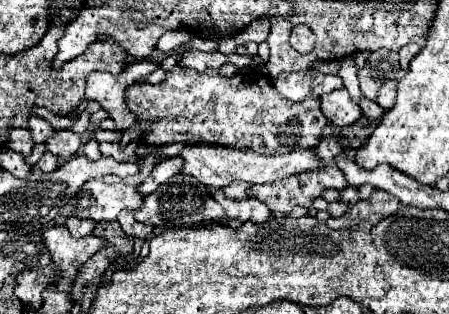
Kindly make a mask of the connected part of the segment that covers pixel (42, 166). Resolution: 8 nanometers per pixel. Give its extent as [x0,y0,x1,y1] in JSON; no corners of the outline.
[33,154,59,174]

